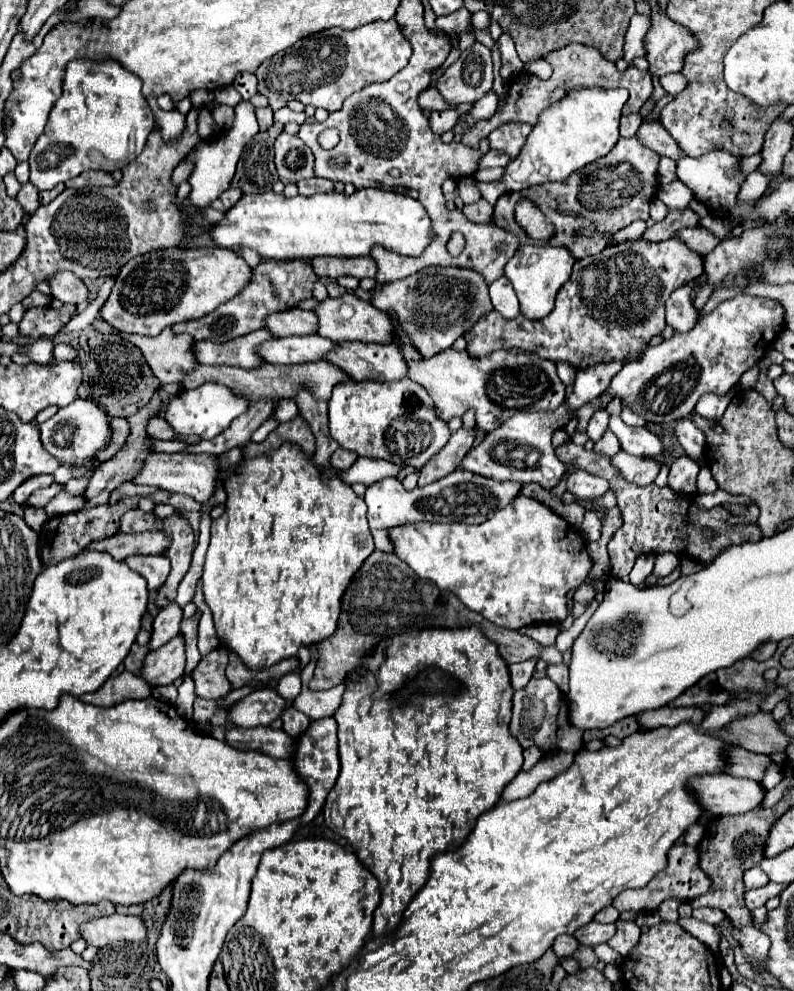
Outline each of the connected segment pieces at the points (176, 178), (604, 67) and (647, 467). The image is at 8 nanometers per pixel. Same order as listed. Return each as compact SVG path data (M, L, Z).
M181 162L179 166L177 166L177 170L173 172L173 184L181 184L183 180L187 180L189 176L191 176L191 172L193 172L193 162Z
M573 44L573 46L565 46L561 50L555 50L553 54L549 54L547 62L553 66L553 76L549 80L541 80L537 76L531 76L531 80L527 84L515 80L509 86L507 92L507 100L501 112L493 114L491 120L481 120L477 122L463 138L465 144L469 146L479 146L479 140L485 138L489 132L493 132L493 128L505 124L505 122L527 122L527 124L535 124L537 116L541 114L541 110L545 110L547 106L551 106L553 102L557 102L559 98L563 98L573 86L601 86L601 88L627 88L629 90L629 100L623 108L623 114L631 114L637 112L645 100L651 96L653 92L653 82L649 78L647 72L637 70L635 66L629 66L627 70L619 72L615 68L615 62L607 60L597 48L591 46L581 46L581 44Z
M623 450L611 458L611 464L623 474L625 480L629 480L637 486L651 484L661 470L661 462L657 458L639 458L639 456L631 456Z

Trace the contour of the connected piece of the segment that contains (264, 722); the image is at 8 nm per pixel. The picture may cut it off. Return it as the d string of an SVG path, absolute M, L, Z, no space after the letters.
M255 690L235 702L229 708L229 722L241 728L255 728L255 726L269 726L275 718L281 716L285 708L285 700L273 690Z

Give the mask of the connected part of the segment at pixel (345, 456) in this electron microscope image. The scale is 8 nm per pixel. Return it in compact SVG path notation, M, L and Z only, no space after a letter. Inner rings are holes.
M339 448L339 450L331 456L333 466L337 466L337 468L341 468L341 470L351 468L351 466L355 464L355 460L357 460L357 454L351 452L351 450L343 450L343 448Z

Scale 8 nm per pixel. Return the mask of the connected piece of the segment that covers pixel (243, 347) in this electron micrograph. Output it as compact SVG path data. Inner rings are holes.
M261 328L241 338L229 340L225 344L201 340L193 344L193 356L199 364L225 364L225 366L241 366L249 370L253 366L261 366L261 358L257 358L255 354L257 344L271 338L273 336L265 328Z

